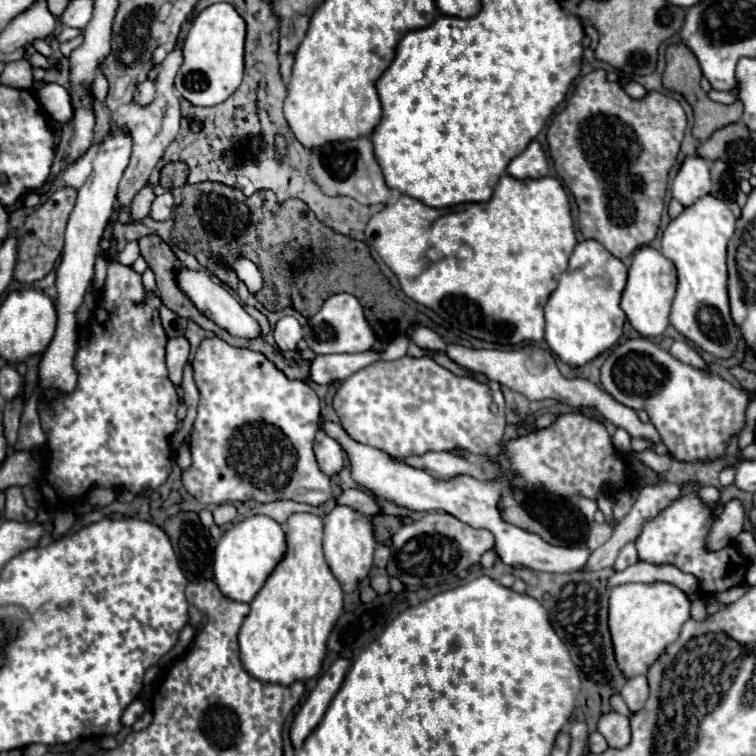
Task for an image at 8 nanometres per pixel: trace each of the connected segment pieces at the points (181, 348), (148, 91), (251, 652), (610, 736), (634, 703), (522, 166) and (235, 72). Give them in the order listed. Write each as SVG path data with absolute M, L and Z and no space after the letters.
M184 336L168 340L168 346L166 346L166 364L168 364L170 382L174 386L182 384L182 370L184 370L186 362L188 362L188 354L190 354L190 344L188 344L188 340Z
M144 80L136 86L136 92L134 92L134 102L138 104L150 104L154 100L154 92L156 92L156 86L154 86L154 80Z
M292 514L286 522L286 554L276 564L272 574L266 578L256 598L250 602L250 614L246 616L238 632L238 642L240 642L240 660L246 672L258 680L288 686L298 680L314 678L322 668L322 660L326 656L328 634L332 632L344 606L342 602L344 590L340 582L334 578L328 562L324 560L324 552L322 552L324 534L322 532L324 532L324 524L318 516Z
M606 712L600 716L596 730L606 738L610 748L624 748L630 740L630 718L618 712Z
M636 676L636 678L628 680L620 694L622 694L624 702L628 704L630 712L632 712L632 714L636 714L636 712L644 706L644 702L646 702L646 698L648 698L648 684L646 684L646 676Z
M532 140L528 148L508 164L508 174L514 178L542 178L548 174L548 158L538 140Z
M212 4L194 20L184 38L184 62L176 74L174 88L194 106L216 106L224 102L242 82L246 24L230 4Z

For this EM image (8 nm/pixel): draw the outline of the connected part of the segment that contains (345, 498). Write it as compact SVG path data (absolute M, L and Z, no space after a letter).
M346 490L338 498L338 504L352 504L352 508L356 508L358 512L364 512L366 516L376 516L382 512L372 492L366 492L366 490Z

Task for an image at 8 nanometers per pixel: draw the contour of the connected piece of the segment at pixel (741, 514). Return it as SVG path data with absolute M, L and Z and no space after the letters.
M734 498L728 504L724 504L724 512L718 516L712 532L708 534L708 550L722 548L724 544L736 540L738 534L742 532L744 520L746 520L746 510L740 500Z

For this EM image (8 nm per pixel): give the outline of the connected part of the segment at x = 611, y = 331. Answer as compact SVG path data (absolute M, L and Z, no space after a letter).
M584 240L574 248L566 272L544 306L546 342L562 362L582 366L618 342L626 320L620 308L624 286L626 266L598 240Z

